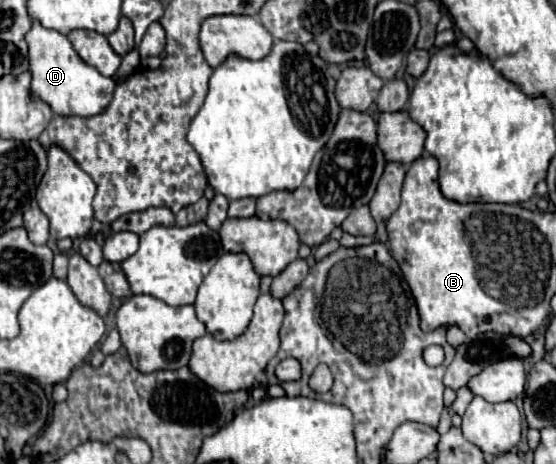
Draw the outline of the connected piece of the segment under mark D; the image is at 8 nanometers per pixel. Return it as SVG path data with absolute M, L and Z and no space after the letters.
M35 19L31 29L25 35L25 41L29 45L29 65L33 75L31 89L43 101L47 101L57 115L91 117L95 113L101 113L107 107L107 101L111 101L115 91L115 81L111 77L101 75L95 67L87 65L63 33L45 29Z

